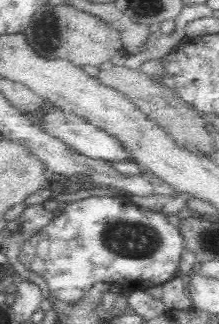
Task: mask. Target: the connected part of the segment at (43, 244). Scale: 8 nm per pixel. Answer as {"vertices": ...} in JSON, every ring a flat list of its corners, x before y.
{"vertices":[[123,194,120,198,112,198,112,196,92,196,80,202,70,202,62,209,60,216,55,216,36,236,30,238,24,243,21,248,20,259,24,265,32,269,32,271,41,274,46,279,50,291,60,297,60,299,68,299,68,301,77,300,77,298,93,283,96,281,106,281,109,284,114,284,121,288,131,289,140,287,156,286,162,284,171,278,174,278,180,273,180,260,182,260,184,248,184,241,178,227,171,224,164,212,154,212,144,207,138,206,132,202,130,195]]}

